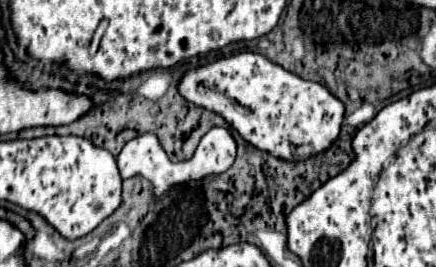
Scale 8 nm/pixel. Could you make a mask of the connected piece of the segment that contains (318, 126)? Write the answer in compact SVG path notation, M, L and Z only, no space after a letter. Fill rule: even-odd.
M245 51L209 63L195 71L187 71L179 83L179 93L187 101L221 115L227 121L227 125L235 129L255 149L267 151L283 161L305 161L313 155L327 151L333 145L333 141L339 137L343 115L345 115L345 105L337 97L333 97L323 85L315 81L305 81L253 51Z

